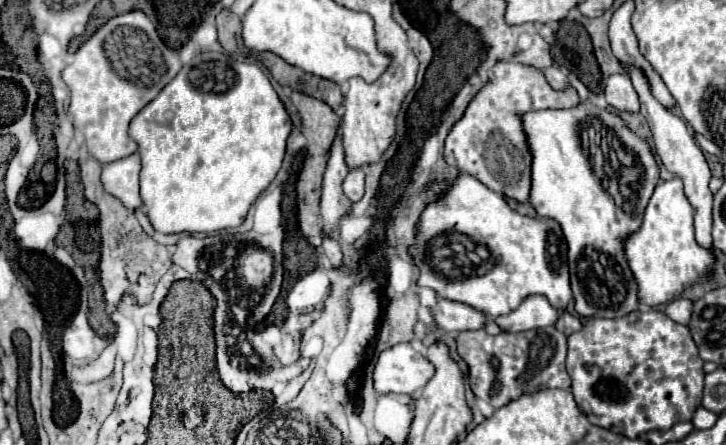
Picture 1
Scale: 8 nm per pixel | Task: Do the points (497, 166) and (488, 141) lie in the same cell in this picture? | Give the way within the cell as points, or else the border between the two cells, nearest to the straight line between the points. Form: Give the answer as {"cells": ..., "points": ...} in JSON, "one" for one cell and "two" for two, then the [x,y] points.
{"cells":"one","points":[[491,154]]}

